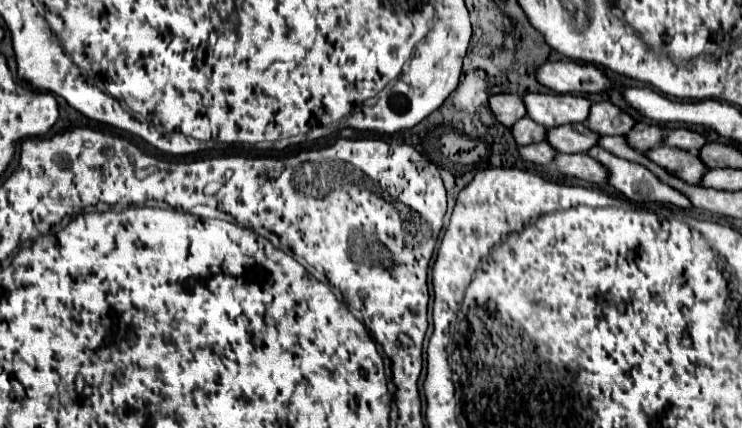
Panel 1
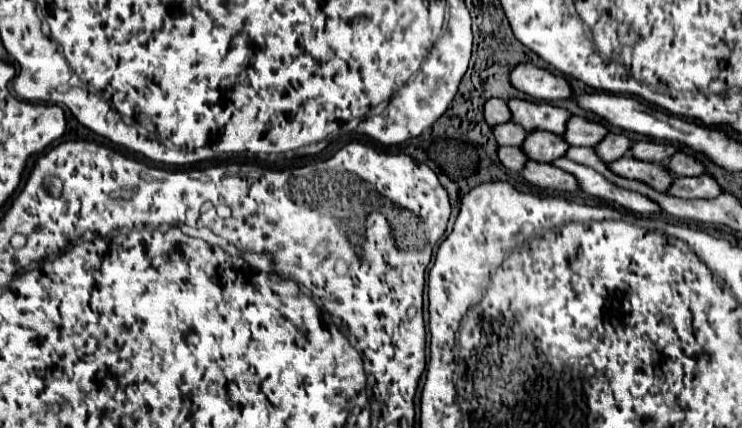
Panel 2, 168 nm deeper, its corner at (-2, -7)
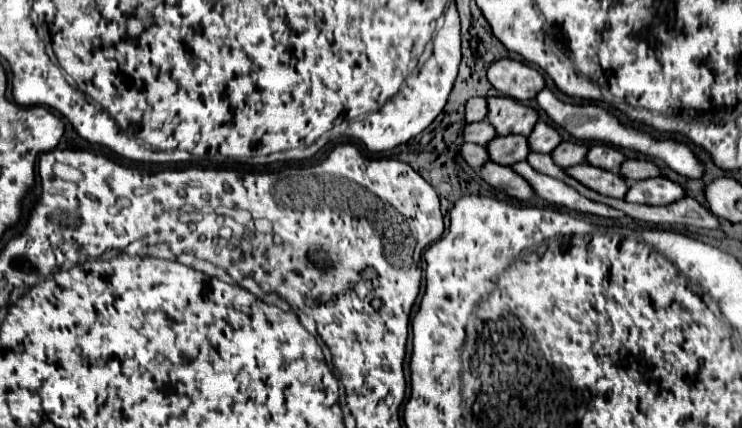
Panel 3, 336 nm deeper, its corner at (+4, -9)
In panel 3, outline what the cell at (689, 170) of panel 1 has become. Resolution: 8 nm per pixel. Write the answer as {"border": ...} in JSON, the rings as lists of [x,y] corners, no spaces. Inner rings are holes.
{"border":[[[574,165],[574,167],[566,167],[564,169],[570,177],[574,177],[576,181],[580,181],[584,187],[600,193],[600,195],[606,195],[606,197],[616,197],[616,199],[622,199],[624,193],[628,191],[628,185],[626,181],[612,173],[612,171],[604,171],[604,169],[598,169],[598,167],[592,167],[592,165]]]}

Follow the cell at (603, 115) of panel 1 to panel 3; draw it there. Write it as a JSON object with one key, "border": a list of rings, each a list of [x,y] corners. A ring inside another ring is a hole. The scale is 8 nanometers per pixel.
{"border":[[[538,121],[532,129],[532,133],[528,135],[528,147],[530,151],[536,151],[536,153],[550,153],[558,143],[562,141],[558,129],[554,129],[552,125],[544,123],[544,121]]]}

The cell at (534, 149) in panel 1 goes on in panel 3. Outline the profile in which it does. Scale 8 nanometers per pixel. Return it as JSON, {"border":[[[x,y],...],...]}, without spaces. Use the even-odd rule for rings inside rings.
{"border":[[[462,143],[460,155],[462,155],[462,159],[464,159],[470,167],[474,167],[474,169],[480,169],[480,165],[484,165],[484,163],[488,161],[486,149],[480,147],[480,145],[472,145],[472,143]]]}

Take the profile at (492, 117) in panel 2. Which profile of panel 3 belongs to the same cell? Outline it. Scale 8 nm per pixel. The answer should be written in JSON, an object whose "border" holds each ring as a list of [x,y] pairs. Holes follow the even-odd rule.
{"border":[[[472,97],[472,99],[466,101],[466,121],[468,121],[468,123],[486,119],[486,113],[488,113],[486,99],[482,99],[482,97]]]}

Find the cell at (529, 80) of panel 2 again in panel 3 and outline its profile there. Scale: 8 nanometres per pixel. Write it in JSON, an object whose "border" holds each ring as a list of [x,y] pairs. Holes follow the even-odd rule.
{"border":[[[508,57],[494,61],[486,77],[496,91],[516,101],[528,101],[544,87],[544,79],[536,69]]]}

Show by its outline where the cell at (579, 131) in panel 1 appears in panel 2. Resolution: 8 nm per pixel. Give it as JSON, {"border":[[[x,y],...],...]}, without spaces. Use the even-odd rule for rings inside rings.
{"border":[[[532,131],[526,137],[526,143],[522,145],[522,151],[532,161],[542,161],[542,163],[552,163],[558,157],[564,157],[570,145],[562,135],[554,135],[550,131]]]}

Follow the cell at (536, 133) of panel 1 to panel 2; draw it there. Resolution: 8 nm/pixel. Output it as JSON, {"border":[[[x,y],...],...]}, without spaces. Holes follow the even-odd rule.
{"border":[[[514,121],[494,127],[494,137],[496,137],[498,145],[514,145],[514,147],[522,147],[522,143],[526,141],[526,135],[528,135],[528,131],[526,131],[522,125],[514,123]]]}

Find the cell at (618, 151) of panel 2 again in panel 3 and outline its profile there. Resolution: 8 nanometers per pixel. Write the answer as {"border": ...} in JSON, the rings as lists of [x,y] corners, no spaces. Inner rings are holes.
{"border":[[[564,141],[560,143],[550,155],[558,167],[572,167],[578,163],[584,163],[584,153],[588,151],[586,145],[576,141]]]}

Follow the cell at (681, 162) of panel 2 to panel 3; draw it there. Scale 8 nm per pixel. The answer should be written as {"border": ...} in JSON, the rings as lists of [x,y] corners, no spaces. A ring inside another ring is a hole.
{"border":[[[628,159],[620,165],[618,169],[620,177],[624,177],[628,183],[632,181],[640,181],[640,179],[648,179],[648,177],[656,177],[660,175],[660,169],[650,163],[650,161],[638,161],[638,159]]]}

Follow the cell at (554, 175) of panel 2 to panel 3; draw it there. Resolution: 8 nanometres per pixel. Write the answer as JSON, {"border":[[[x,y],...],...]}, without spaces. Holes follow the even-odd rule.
{"border":[[[486,161],[486,165],[482,165],[482,169],[480,169],[480,177],[490,187],[500,189],[514,199],[520,199],[520,201],[532,199],[532,189],[528,187],[528,183],[520,175],[512,173],[510,167],[502,167],[502,165],[496,165],[492,161]]]}

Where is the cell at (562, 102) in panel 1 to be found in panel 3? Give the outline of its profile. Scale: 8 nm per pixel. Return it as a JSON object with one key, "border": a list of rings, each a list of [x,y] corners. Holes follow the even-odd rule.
{"border":[[[488,97],[486,121],[496,129],[498,135],[526,135],[538,121],[538,113],[508,97]]]}

